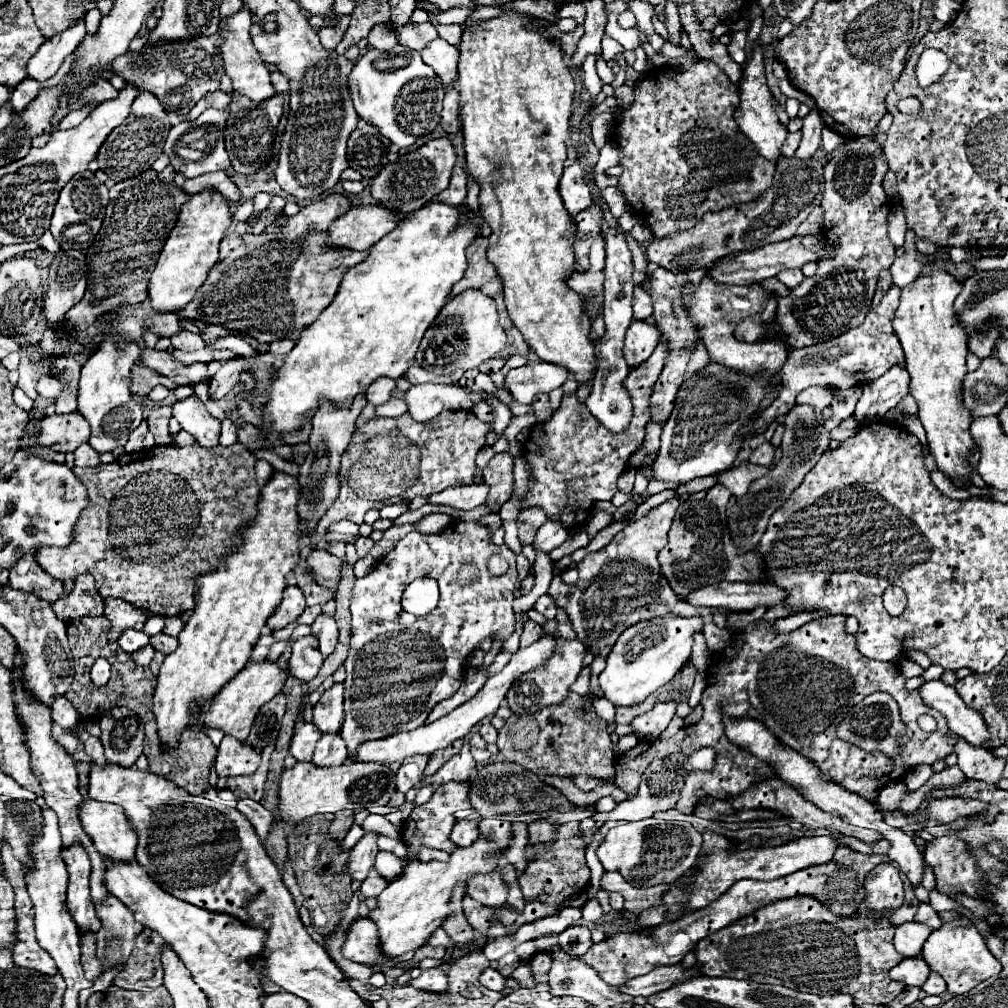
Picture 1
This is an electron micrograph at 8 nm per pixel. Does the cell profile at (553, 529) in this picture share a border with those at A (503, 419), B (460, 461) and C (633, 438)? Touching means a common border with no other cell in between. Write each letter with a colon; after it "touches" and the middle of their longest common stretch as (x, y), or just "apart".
A: apart
B: apart
C: touches (559, 523)

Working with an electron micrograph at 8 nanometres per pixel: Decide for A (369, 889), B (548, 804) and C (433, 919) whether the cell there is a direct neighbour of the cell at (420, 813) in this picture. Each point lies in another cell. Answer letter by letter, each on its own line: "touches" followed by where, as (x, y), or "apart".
A: apart
B: touches (468, 795)
C: touches (412, 850)

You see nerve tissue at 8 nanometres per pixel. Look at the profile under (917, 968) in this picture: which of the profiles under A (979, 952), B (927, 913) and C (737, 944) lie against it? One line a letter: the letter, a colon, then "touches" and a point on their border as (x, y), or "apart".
A: touches (925, 962)
B: apart
C: touches (895, 979)

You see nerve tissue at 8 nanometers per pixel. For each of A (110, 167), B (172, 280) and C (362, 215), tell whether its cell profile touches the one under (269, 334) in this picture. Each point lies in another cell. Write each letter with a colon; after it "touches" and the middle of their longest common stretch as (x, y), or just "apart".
A: apart
B: touches (207, 275)
C: touches (339, 247)

